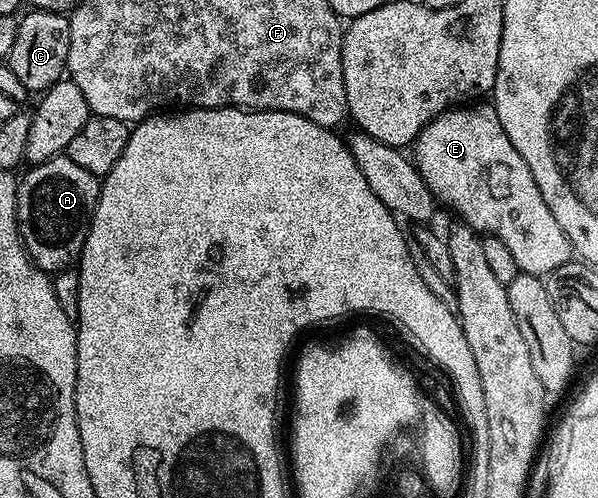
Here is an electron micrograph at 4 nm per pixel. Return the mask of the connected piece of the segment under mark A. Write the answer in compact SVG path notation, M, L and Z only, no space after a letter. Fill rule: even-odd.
M65 153L55 156L54 159L48 159L42 163L30 166L28 169L30 171L27 172L25 176L22 174L17 184L17 232L21 234L21 244L24 245L25 252L29 254L33 266L39 268L40 271L56 273L72 268L74 264L80 260L81 250L85 244L85 238L89 232L89 226L91 225L93 214L97 208L97 202L101 196L101 183L99 182L98 176L87 173L87 169L75 165L75 161L71 161L68 154Z

